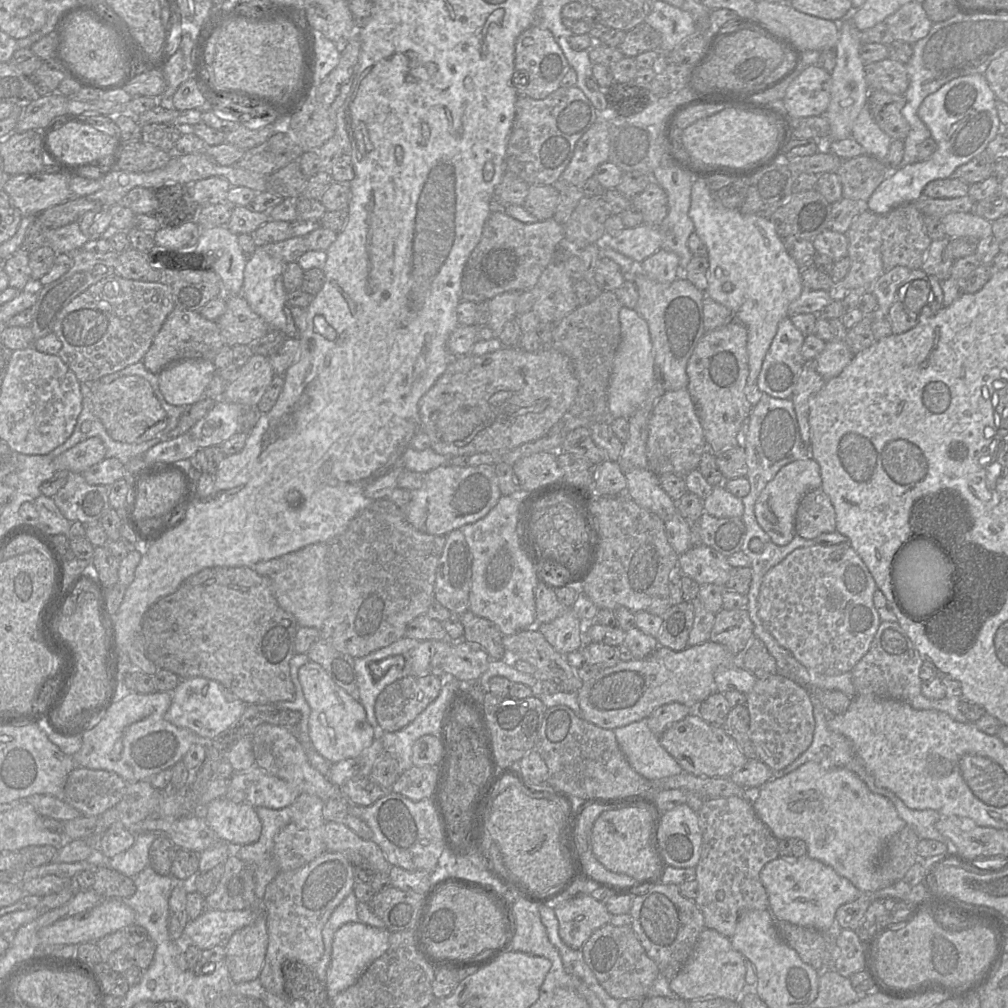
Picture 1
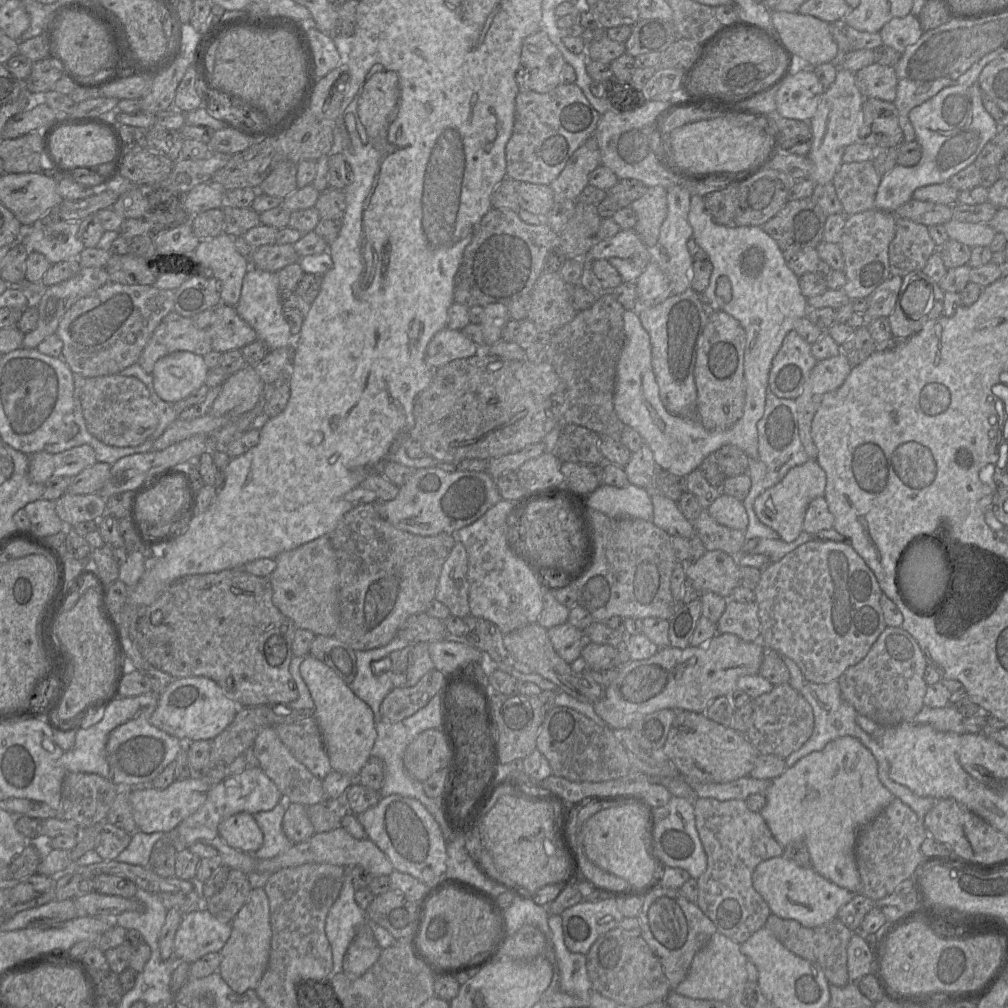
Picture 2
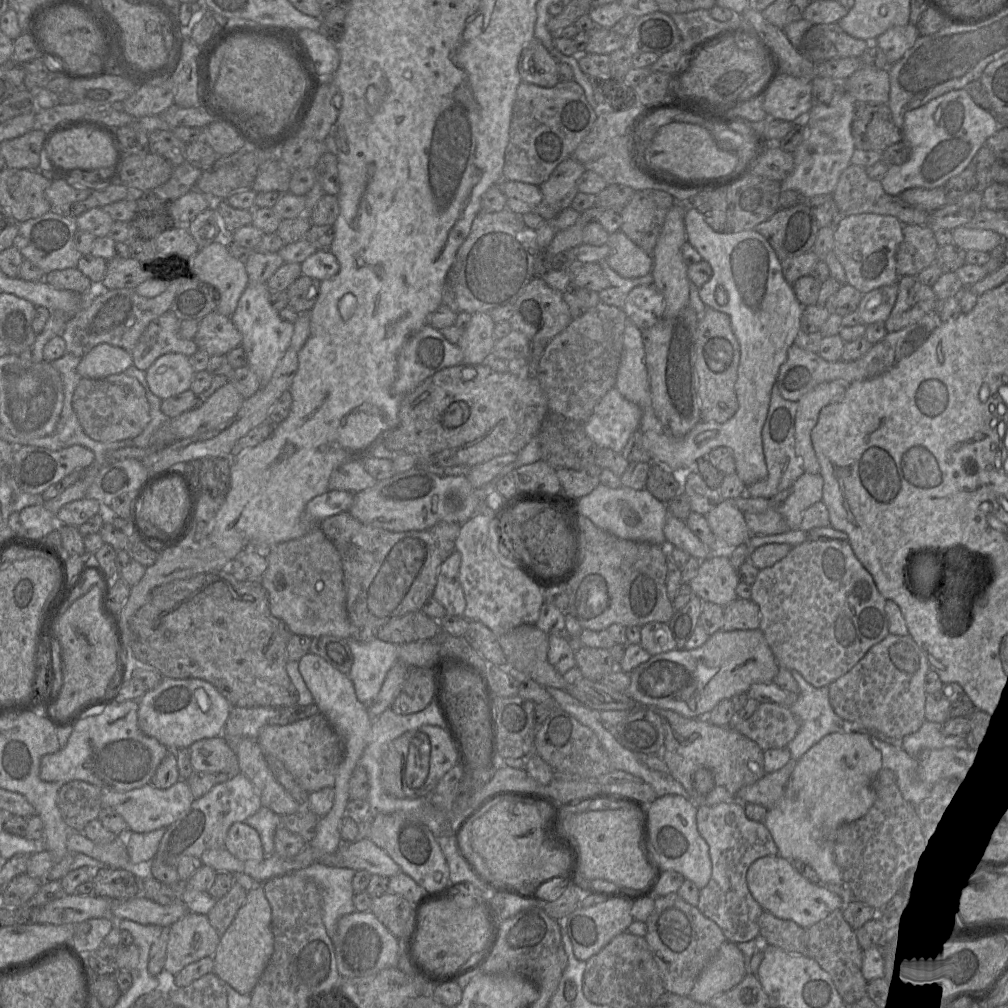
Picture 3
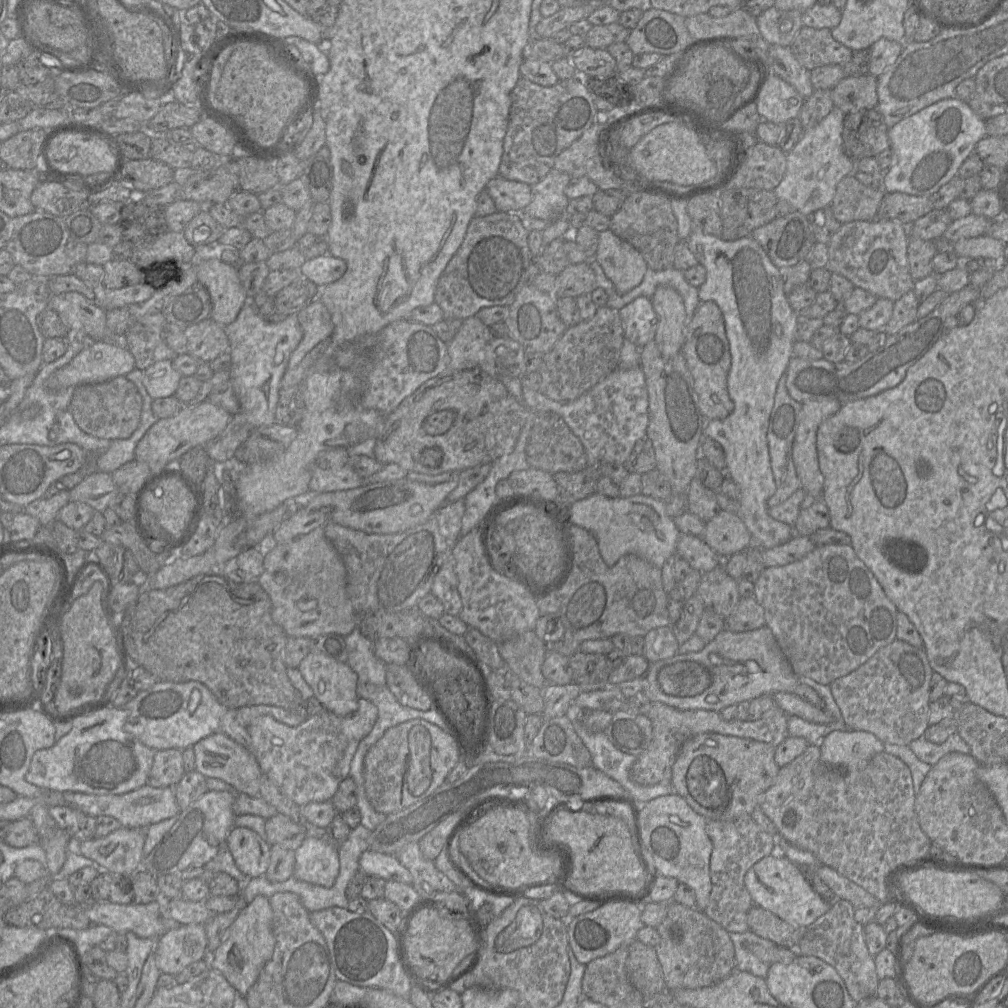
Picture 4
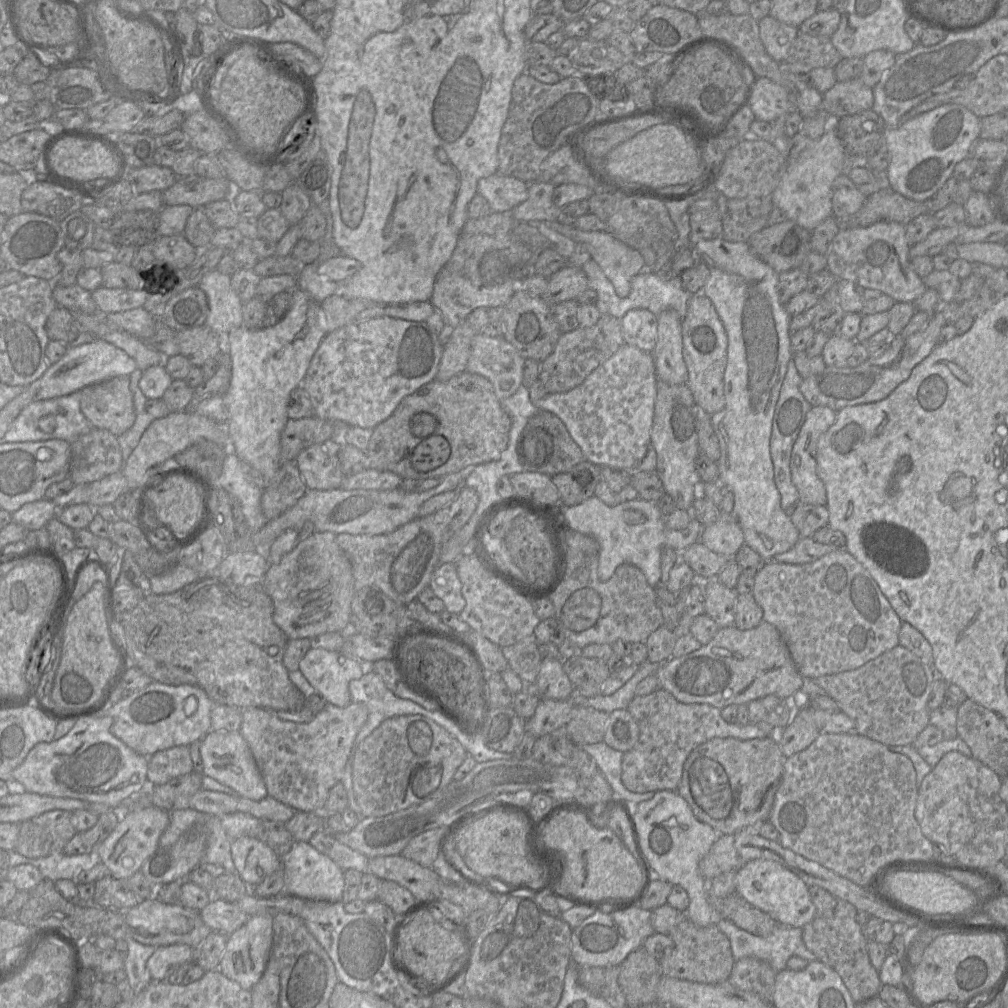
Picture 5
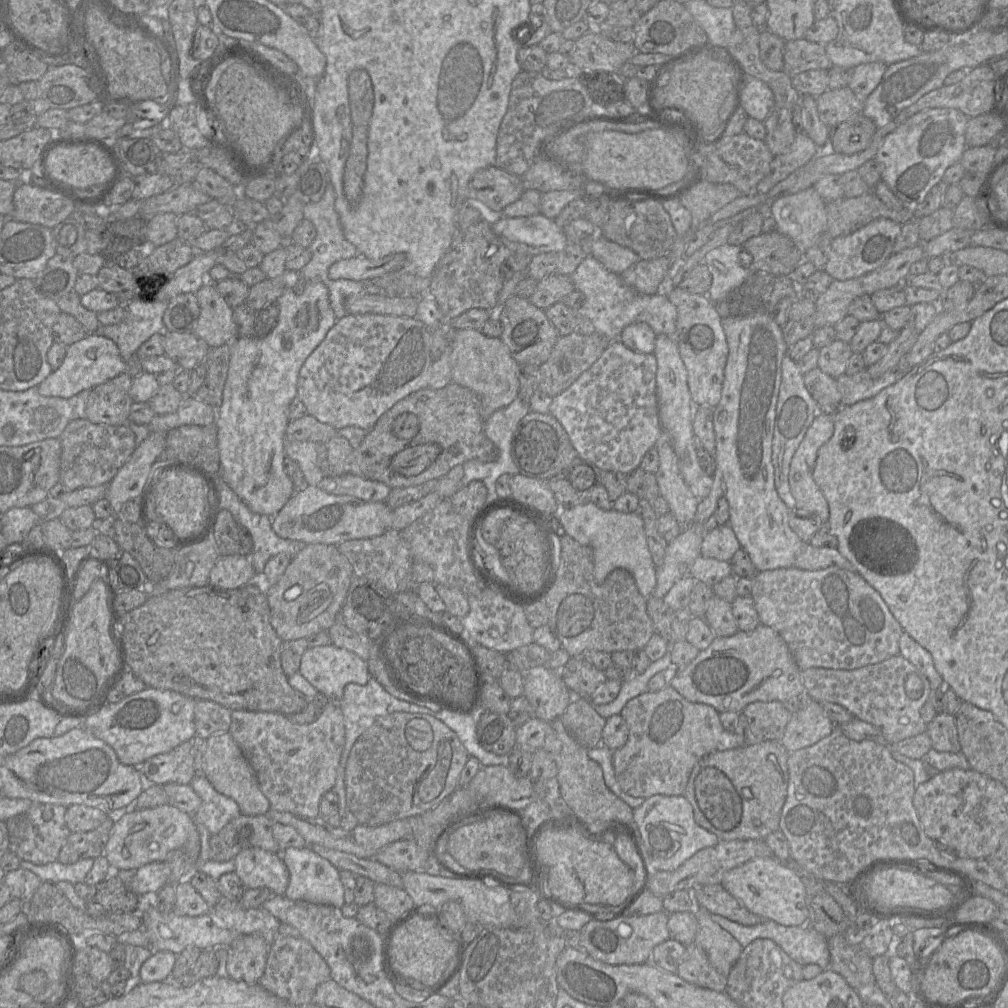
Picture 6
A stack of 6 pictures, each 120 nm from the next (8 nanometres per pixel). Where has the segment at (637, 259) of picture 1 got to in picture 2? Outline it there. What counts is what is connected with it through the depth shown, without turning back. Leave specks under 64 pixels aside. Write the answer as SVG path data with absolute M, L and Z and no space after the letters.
M634 229L621 230L613 237L599 241L588 252L589 260L606 259L618 257L631 259L643 248L643 242Z

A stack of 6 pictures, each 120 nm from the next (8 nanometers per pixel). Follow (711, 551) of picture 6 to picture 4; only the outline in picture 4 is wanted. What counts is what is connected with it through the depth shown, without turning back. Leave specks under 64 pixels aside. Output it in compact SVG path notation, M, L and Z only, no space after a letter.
M723 510L705 523L702 538L722 559L753 545L753 538L740 516Z

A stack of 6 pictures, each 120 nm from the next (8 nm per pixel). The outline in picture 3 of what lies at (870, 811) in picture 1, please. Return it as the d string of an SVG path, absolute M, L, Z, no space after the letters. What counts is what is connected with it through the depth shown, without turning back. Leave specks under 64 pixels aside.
M849 732L849 733L830 733L824 736L818 743L813 745L803 756L796 761L794 771L785 788L782 798L771 808L768 809L765 825L772 835L772 838L778 848L778 855L788 860L802 860L808 863L817 873L821 885L843 885L843 874L834 859L834 844L836 839L836 832L838 828L847 822L855 821L869 811L876 799L876 793L873 789L872 782L882 768L882 754L871 743L870 737L867 733Z

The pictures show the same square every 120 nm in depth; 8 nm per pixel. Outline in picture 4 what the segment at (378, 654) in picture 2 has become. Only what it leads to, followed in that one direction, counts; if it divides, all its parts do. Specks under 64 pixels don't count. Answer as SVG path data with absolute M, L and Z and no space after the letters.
M355 628L344 637L348 652L348 665L357 673L359 682L386 685L386 663L374 653L374 641Z

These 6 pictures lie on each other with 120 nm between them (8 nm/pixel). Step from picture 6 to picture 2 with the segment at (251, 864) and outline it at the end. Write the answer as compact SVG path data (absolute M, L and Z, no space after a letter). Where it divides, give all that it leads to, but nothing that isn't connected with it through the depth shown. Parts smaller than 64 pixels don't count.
M240 812L218 825L218 835L232 848L254 854L264 841L263 832L252 814Z

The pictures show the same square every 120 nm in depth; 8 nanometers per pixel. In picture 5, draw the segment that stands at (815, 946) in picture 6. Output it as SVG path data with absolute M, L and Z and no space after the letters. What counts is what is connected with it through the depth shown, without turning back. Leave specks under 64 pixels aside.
M716 917L715 923L730 941L734 962L744 957L755 957L779 972L787 968L787 961L792 956L807 961L817 959L803 942L802 928L777 925L769 936L759 937L722 917Z

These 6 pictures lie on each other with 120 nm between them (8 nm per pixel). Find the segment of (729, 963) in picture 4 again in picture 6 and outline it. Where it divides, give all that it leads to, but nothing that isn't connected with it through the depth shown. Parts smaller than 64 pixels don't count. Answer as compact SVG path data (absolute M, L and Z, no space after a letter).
M694 942L686 945L683 960L678 966L677 975L697 986L717 992L725 992L727 977L711 964L706 952Z

